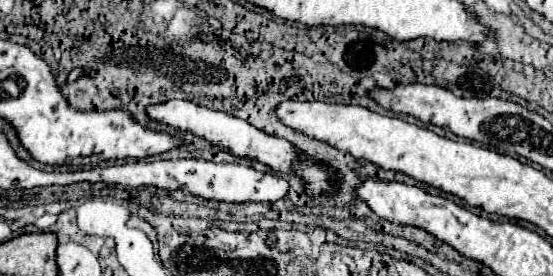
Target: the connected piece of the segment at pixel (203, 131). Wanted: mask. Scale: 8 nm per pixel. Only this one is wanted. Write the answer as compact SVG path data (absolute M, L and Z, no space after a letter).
M167 101L167 103L161 103L161 105L151 105L147 109L147 115L155 121L163 121L171 127L177 127L181 131L189 131L193 135L199 135L207 141L211 141L213 145L217 145L219 149L223 151L229 151L233 155L239 155L239 157L251 157L251 159L257 159L269 167L273 167L273 171L281 171L281 173L297 173L303 181L305 181L305 187L307 187L307 193L311 195L319 195L319 193L325 193L329 191L329 183L327 183L327 173L323 171L323 167L319 165L311 165L303 155L299 155L299 151L295 151L295 147L291 147L291 143L287 143L285 139L279 139L279 137L273 137L273 135L267 135L255 127L251 127L247 121L243 119L235 119L227 113L221 113L221 111L211 111L211 109L205 109L205 107L199 107L195 103L189 103L189 101Z

